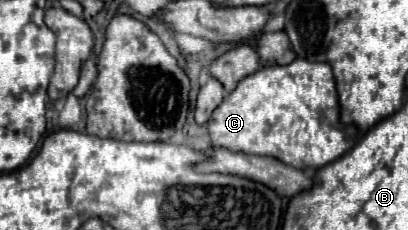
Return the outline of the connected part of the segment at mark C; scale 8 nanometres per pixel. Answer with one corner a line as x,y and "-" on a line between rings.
298,58
286,66
264,66
240,80
220,108
212,112
208,132
214,146
232,152
274,156
294,168
322,168
344,156
358,138
358,130
342,126
338,116
336,82
330,64

